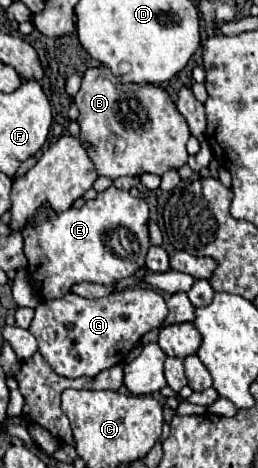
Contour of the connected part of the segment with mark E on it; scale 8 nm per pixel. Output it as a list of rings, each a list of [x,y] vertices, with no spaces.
[[[115,187],[97,193],[97,197],[85,201],[81,209],[67,209],[61,215],[43,207],[35,217],[35,225],[23,229],[25,255],[35,285],[41,289],[41,279],[45,279],[45,299],[49,301],[63,297],[73,283],[89,281],[111,285],[135,275],[135,271],[145,267],[145,255],[151,247],[147,221],[147,203]]]

